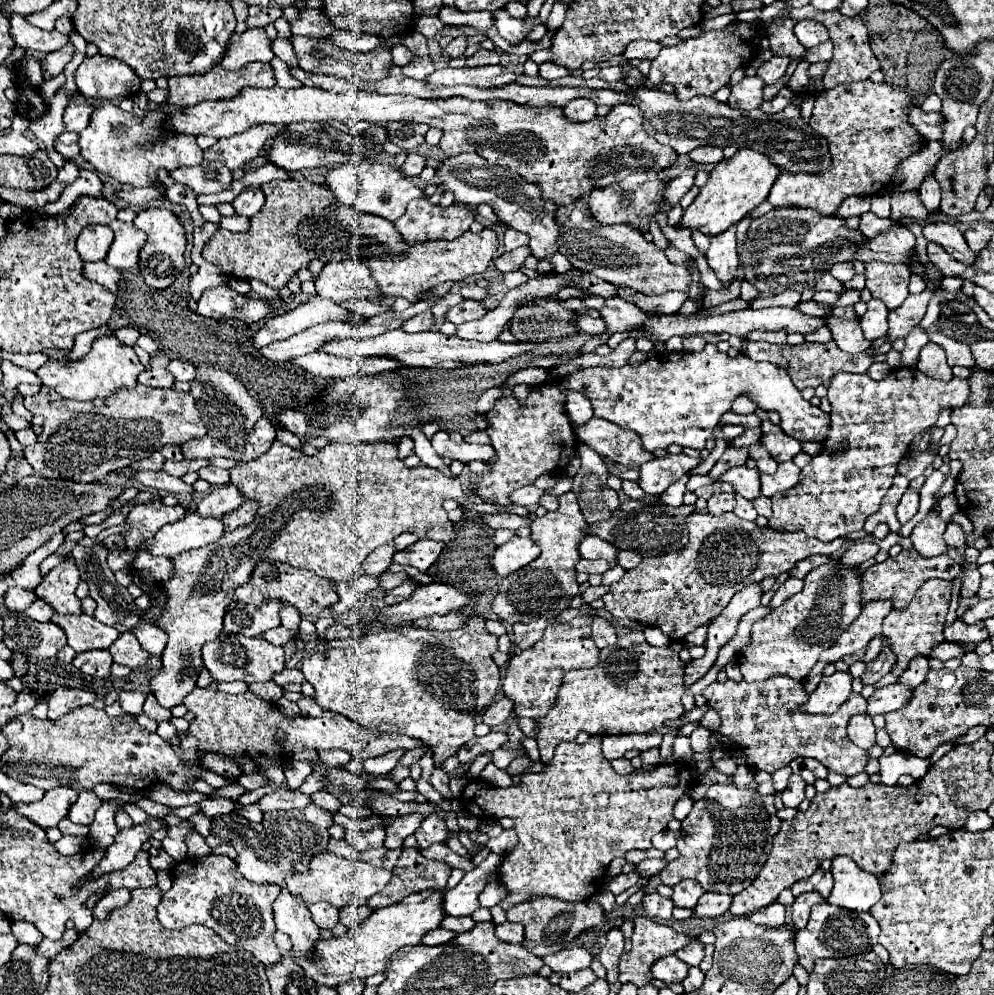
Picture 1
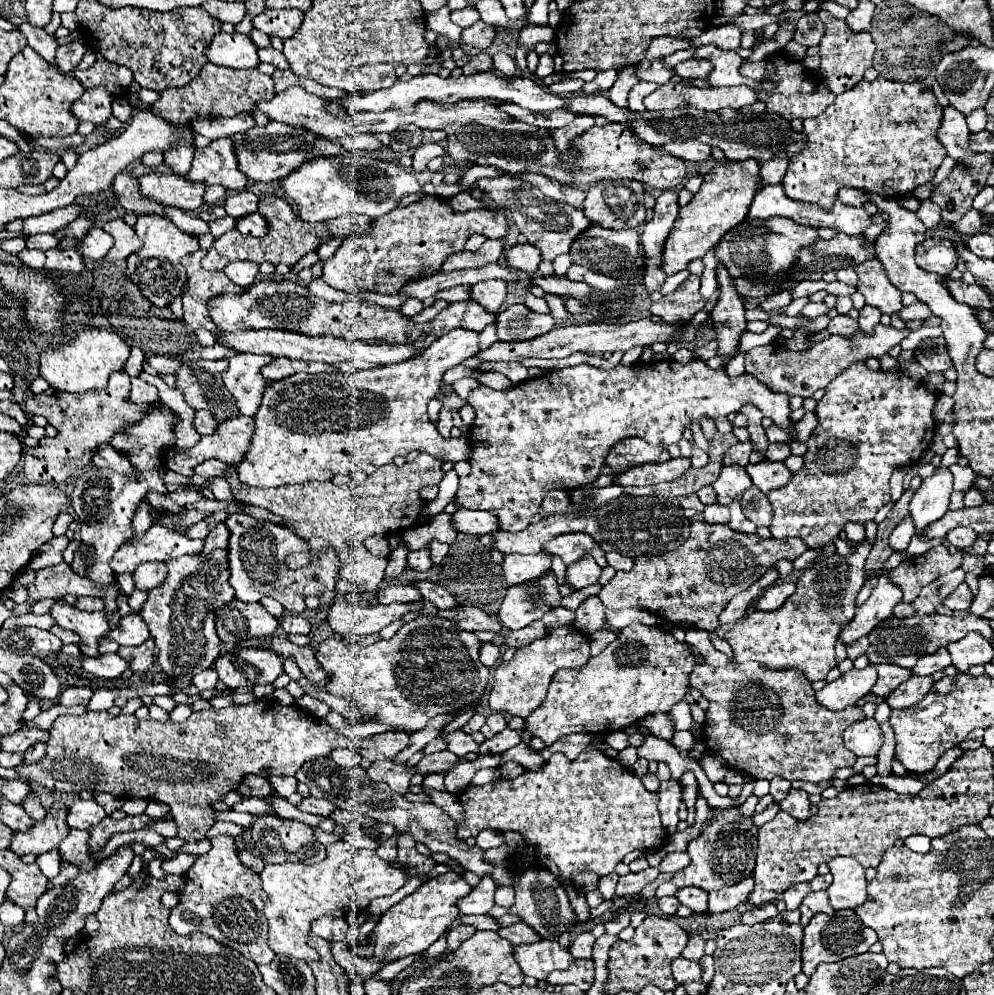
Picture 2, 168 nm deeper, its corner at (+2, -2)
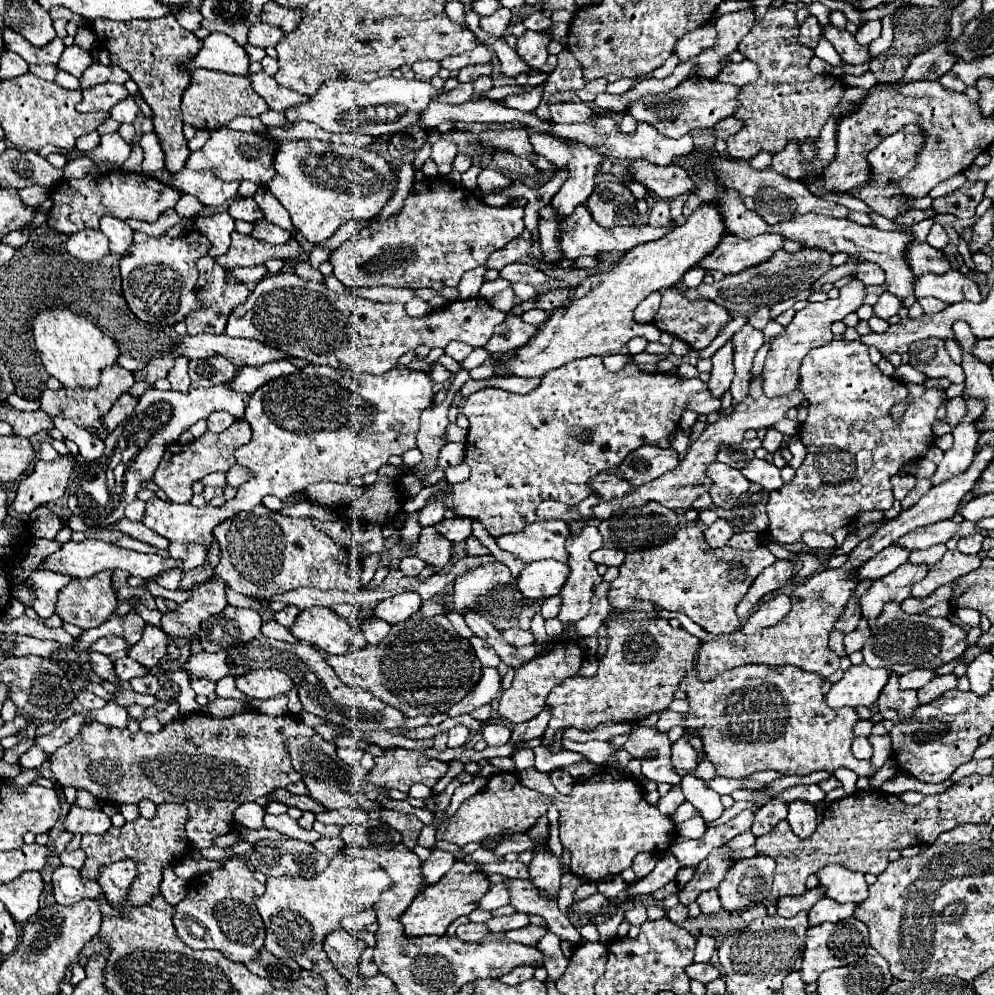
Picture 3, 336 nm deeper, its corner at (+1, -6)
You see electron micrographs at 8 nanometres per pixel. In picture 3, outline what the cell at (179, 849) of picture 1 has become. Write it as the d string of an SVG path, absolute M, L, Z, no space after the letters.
M246 710L246 712L240 712L240 714L234 714L230 718L214 718L210 714L202 714L202 712L194 712L192 716L184 716L184 718L176 718L174 722L166 724L160 732L156 734L146 734L146 732L130 732L128 728L120 730L120 728L112 728L112 726L106 726L106 724L100 724L100 722L92 722L90 726L86 726L86 730L82 730L82 734L78 734L78 738L74 738L74 742L70 742L68 746L62 746L62 750L56 750L52 756L50 756L50 770L52 770L52 776L60 782L60 786L72 786L76 790L88 790L92 796L96 796L98 800L102 802L108 802L108 804L138 804L142 798L146 800L152 800L154 804L164 804L164 802L176 802L176 804L184 804L188 806L190 810L190 822L186 824L186 830L190 832L188 838L192 842L194 848L198 850L204 850L204 848L210 848L214 846L214 838L216 836L222 836L226 834L232 824L234 824L234 810L244 804L244 802L254 802L258 796L264 796L264 794L272 794L274 790L278 788L286 788L290 782L298 782L300 780L300 774L292 768L290 764L290 754L286 754L286 748L284 748L284 740L290 738L290 736L310 736L314 734L312 728L308 728L306 724L302 724L300 720L296 720L294 716L290 714L284 714L284 716L266 716L262 712L252 712L252 710Z

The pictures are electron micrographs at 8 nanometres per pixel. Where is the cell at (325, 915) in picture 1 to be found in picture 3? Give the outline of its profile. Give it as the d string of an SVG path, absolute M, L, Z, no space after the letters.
M346 930L340 932L332 932L326 936L324 942L324 950L328 954L328 958L332 960L332 964L340 970L342 976L346 978L354 978L356 970L354 968L346 968L346 964L358 964L358 958L364 950L364 942L350 936Z

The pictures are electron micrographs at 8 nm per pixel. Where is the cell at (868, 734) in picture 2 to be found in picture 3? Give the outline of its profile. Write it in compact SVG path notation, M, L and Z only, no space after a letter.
M854 738L852 752L858 760L870 760L872 758L872 746L870 746L868 738Z

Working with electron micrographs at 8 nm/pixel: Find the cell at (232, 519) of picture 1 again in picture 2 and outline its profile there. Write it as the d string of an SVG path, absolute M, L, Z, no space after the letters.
M221 522L219 526L215 526L209 536L205 538L205 548L203 552L211 552L215 548L227 548L227 540L229 540L229 528L225 522Z

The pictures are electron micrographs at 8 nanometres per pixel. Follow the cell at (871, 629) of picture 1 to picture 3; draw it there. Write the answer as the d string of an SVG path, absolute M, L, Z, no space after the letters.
M906 562L898 570L890 572L882 582L874 582L870 590L862 596L860 608L866 620L874 620L886 602L904 602L910 596L910 588L914 582L922 580L930 570L928 564L912 564Z

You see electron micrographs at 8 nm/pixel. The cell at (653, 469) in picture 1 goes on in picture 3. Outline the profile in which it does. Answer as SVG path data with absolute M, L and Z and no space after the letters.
M602 472L598 476L594 476L590 480L590 486L592 486L592 492L596 496L600 496L602 500L614 500L614 498L622 498L624 494L628 494L632 490L630 482L620 478L618 474L612 474L612 472Z

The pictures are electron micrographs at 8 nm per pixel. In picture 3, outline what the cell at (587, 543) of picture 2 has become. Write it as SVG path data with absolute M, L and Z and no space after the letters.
M542 520L526 526L518 534L504 534L496 538L496 544L522 558L524 562L536 562L536 560L558 560L566 562L566 538L570 536L570 530L566 522L562 520Z

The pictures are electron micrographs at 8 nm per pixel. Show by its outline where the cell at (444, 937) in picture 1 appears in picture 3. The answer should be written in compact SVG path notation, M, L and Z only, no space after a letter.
M468 922L456 930L456 936L462 938L464 942L480 942L486 934L488 934L488 926L486 924L474 924L474 922Z

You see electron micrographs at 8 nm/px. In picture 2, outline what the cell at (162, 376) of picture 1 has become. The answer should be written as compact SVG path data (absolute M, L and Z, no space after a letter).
M133 378L131 382L131 402L157 402L157 388L153 384L143 382L141 378Z

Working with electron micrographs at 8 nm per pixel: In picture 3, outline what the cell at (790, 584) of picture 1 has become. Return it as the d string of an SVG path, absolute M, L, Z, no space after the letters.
M780 594L780 596L776 596L774 600L764 602L764 604L758 608L758 612L754 612L754 614L746 620L746 624L742 626L742 632L744 632L744 634L756 634L756 632L762 630L762 628L768 628L768 626L778 624L788 612L790 612L790 598L784 596L784 594Z

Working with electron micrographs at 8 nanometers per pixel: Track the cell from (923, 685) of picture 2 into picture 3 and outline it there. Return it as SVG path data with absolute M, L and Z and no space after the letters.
M954 674L936 676L936 678L932 678L922 690L918 690L918 700L920 700L922 704L928 704L928 702L940 698L946 690L952 690L952 688L956 688L956 686L958 686L958 676L954 676Z

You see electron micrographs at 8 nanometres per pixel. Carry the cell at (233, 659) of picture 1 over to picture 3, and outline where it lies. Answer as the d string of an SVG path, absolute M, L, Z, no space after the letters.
M276 668L274 670L254 670L250 674L244 674L242 678L236 678L236 686L248 698L268 700L268 698L288 694L292 688L292 680Z

